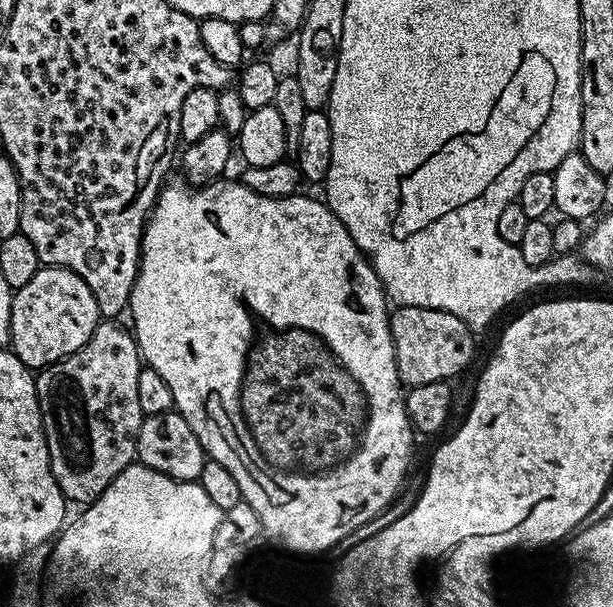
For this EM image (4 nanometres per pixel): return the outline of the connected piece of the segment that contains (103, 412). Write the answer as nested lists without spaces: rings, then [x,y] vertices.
[[[114,320],[99,321],[84,348],[72,352],[72,356],[61,358],[59,362],[53,362],[36,374],[38,403],[48,444],[50,471],[52,476],[56,476],[56,484],[60,484],[60,492],[70,504],[95,502],[104,492],[104,488],[108,488],[108,484],[112,484],[112,480],[116,480],[116,476],[120,476],[120,472],[131,466],[136,458],[138,433],[144,417],[136,393],[136,380],[144,363],[133,333],[127,327],[125,330],[124,327],[117,326],[118,324]]]

